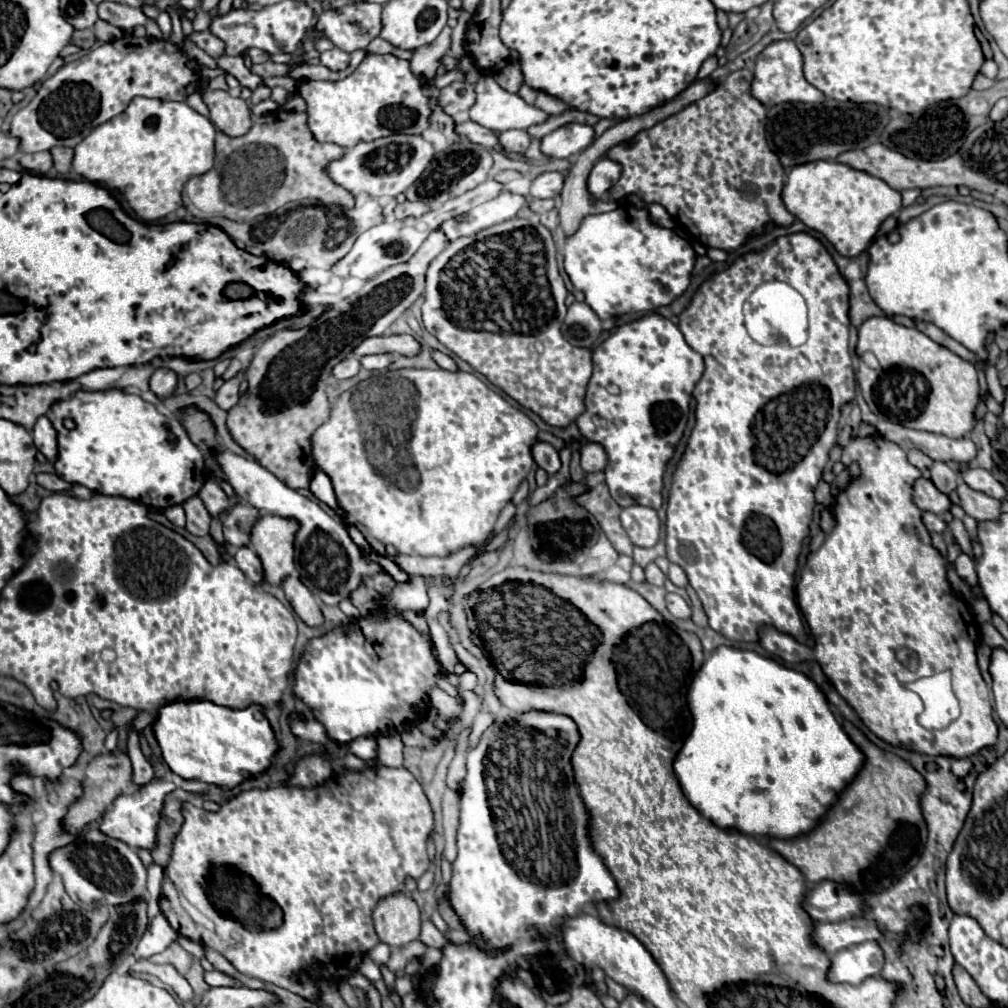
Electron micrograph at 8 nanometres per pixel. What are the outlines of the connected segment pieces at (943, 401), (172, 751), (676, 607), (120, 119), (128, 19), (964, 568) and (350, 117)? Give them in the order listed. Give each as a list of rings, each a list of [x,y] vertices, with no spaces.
[[[872,317],[858,329],[856,353],[874,353],[880,371],[860,363],[858,383],[872,413],[910,429],[940,433],[962,439],[976,425],[976,405],[980,399],[978,373],[972,363],[938,345],[922,331],[894,323],[890,317]]]
[[[178,701],[158,711],[158,719],[154,721],[154,735],[162,747],[164,763],[176,775],[184,779],[198,779],[210,785],[218,785],[222,789],[234,789],[250,777],[260,777],[270,767],[272,757],[280,749],[274,729],[264,717],[260,705],[252,705],[246,709],[230,709],[214,705],[210,701]]]
[[[676,593],[666,595],[666,605],[668,605],[668,611],[678,619],[690,619],[690,615],[692,615],[690,605]]]
[[[136,97],[130,101],[124,113],[94,127],[76,147],[72,159],[72,171],[80,173],[92,183],[100,183],[106,189],[116,189],[144,221],[158,221],[164,215],[182,207],[182,187],[194,175],[204,175],[214,165],[214,123],[196,113],[186,103],[160,101],[148,97]]]
[[[100,3],[98,15],[100,15],[100,19],[104,19],[104,21],[108,21],[108,23],[120,27],[120,29],[132,29],[136,25],[144,25],[146,31],[148,31],[148,37],[152,37],[152,39],[162,37],[156,21],[146,17],[136,7],[128,7],[128,5],[122,5],[122,3]]]
[[[960,553],[960,555],[958,555],[958,559],[956,559],[954,567],[956,567],[956,573],[958,573],[958,577],[960,577],[960,579],[964,579],[964,581],[966,581],[970,587],[978,585],[976,567],[974,567],[972,559],[970,559],[966,553]]]
[[[368,53],[360,67],[342,81],[302,81],[298,87],[298,95],[306,101],[308,113],[308,129],[312,137],[320,143],[336,143],[344,149],[354,147],[360,141],[374,141],[380,137],[388,137],[390,133],[410,133],[420,135],[428,129],[428,97],[424,95],[422,81],[412,75],[410,61],[402,61],[394,55],[374,55]]]

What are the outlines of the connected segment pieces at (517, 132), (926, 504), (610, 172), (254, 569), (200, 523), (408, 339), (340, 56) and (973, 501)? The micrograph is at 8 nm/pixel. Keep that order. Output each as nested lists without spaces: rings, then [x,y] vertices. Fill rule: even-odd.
[[[510,129],[498,135],[498,143],[506,153],[524,153],[530,145],[530,135],[524,129]]]
[[[920,477],[914,483],[914,503],[922,511],[932,511],[936,515],[946,513],[952,507],[952,501],[948,499],[948,495],[942,493],[930,479],[924,479],[924,477]]]
[[[602,157],[590,171],[590,179],[588,179],[588,189],[594,197],[602,197],[602,193],[606,193],[618,179],[620,179],[622,167],[620,163]]]
[[[250,547],[234,549],[234,561],[236,561],[236,565],[242,569],[242,573],[246,575],[248,581],[252,581],[254,585],[258,585],[260,581],[264,581],[262,563],[260,563],[258,555],[256,555]]]
[[[194,495],[192,499],[182,503],[184,511],[186,511],[186,529],[192,535],[202,535],[202,529],[210,527],[210,513],[206,509],[206,505],[202,503],[202,499],[198,495]]]
[[[390,335],[390,337],[370,337],[364,339],[354,353],[356,355],[374,355],[374,353],[400,353],[404,357],[418,355],[422,345],[412,335]]]
[[[330,49],[330,51],[320,53],[320,61],[324,67],[328,67],[332,71],[342,71],[350,65],[350,55],[340,49]]]
[[[966,483],[958,485],[958,495],[960,495],[960,501],[962,501],[966,515],[974,517],[976,521],[996,521],[996,519],[1000,519],[1000,513],[1002,513],[1002,509],[1000,509],[1002,501],[1000,499],[994,499],[986,493],[974,491]]]

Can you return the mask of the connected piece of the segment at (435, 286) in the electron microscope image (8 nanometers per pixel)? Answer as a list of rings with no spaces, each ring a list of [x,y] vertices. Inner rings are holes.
[[[510,219],[498,225],[492,225],[484,231],[478,231],[472,237],[460,237],[448,243],[448,247],[430,263],[428,273],[426,273],[426,299],[422,305],[422,319],[426,329],[438,337],[438,341],[442,345],[446,345],[452,353],[456,353],[460,359],[468,361],[478,373],[486,375],[490,383],[494,383],[496,387],[500,387],[504,393],[508,393],[512,399],[516,399],[522,407],[532,409],[534,413],[538,413],[546,423],[556,425],[556,427],[566,427],[570,425],[582,411],[584,411],[584,395],[586,395],[586,385],[588,379],[592,375],[592,357],[590,357],[590,349],[580,349],[570,345],[564,337],[562,337],[562,323],[564,323],[564,315],[566,315],[566,299],[568,291],[564,287],[564,281],[558,273],[556,267],[556,251],[554,251],[554,243],[552,243],[552,235],[550,231],[536,219]]]

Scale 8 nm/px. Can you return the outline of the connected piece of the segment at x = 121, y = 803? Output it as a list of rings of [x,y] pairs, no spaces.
[[[156,781],[156,783],[142,787],[136,793],[118,797],[112,803],[112,807],[104,813],[104,817],[100,819],[100,831],[106,833],[108,837],[128,843],[132,849],[148,849],[148,851],[156,849],[156,833],[160,827],[160,813],[164,809],[164,799],[174,789],[176,785],[170,781]]]

